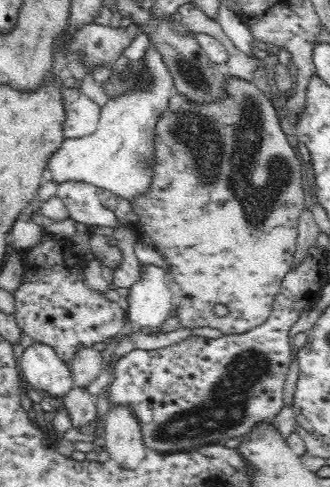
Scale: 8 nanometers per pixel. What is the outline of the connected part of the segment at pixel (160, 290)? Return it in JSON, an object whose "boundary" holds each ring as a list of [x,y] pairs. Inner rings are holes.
{"boundary":[[[143,265],[141,281],[130,289],[127,297],[130,306],[127,309],[127,317],[138,326],[160,327],[174,312],[172,306],[172,292],[166,283],[166,272],[156,266]]]}

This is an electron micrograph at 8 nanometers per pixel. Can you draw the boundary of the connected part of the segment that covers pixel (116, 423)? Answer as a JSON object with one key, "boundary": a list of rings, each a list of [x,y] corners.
{"boundary":[[[126,405],[114,406],[105,414],[104,447],[110,458],[118,460],[124,468],[136,470],[146,458],[148,445],[144,441],[142,421],[135,417],[133,410]]]}

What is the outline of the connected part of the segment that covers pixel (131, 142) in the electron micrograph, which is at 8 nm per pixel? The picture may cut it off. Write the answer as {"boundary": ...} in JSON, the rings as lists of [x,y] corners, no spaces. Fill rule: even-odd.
{"boundary":[[[148,50],[144,56],[144,62],[148,64],[146,70],[152,72],[152,84],[148,88],[136,88],[128,92],[128,96],[114,98],[100,111],[100,120],[97,129],[88,136],[82,138],[66,138],[62,146],[51,155],[47,166],[47,177],[57,186],[62,183],[88,183],[104,190],[114,192],[120,198],[126,198],[130,202],[138,195],[144,194],[151,183],[153,173],[153,161],[155,156],[155,128],[160,116],[168,108],[169,100],[178,93],[171,72],[164,66],[162,55],[156,50]]]}

